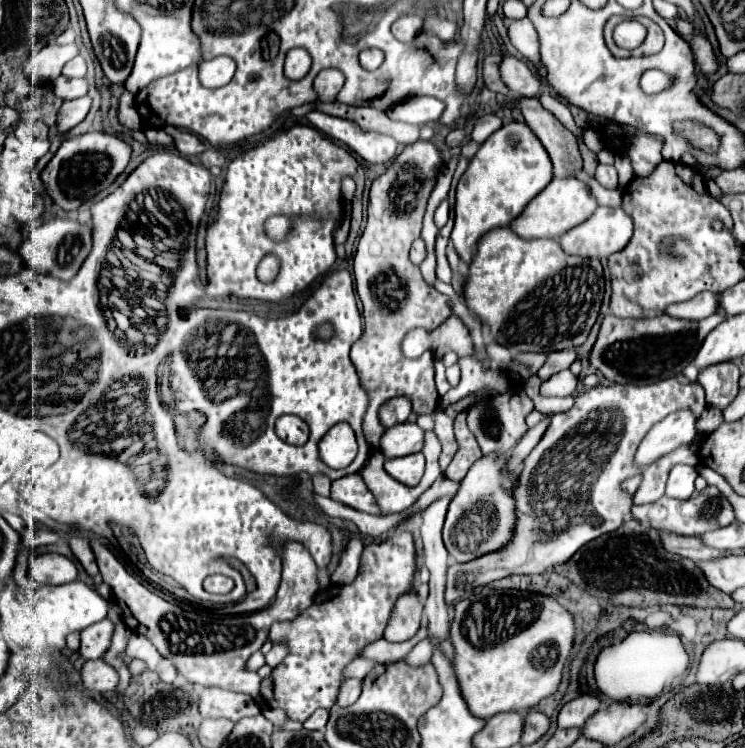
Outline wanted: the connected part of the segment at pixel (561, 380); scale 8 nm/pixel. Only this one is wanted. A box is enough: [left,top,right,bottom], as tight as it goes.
[540,369,577,397]

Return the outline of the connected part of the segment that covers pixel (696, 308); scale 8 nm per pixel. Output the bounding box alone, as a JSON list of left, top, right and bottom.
[667,291,719,321]

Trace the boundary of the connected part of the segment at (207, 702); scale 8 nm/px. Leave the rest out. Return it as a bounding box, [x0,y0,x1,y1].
[199,687,261,723]

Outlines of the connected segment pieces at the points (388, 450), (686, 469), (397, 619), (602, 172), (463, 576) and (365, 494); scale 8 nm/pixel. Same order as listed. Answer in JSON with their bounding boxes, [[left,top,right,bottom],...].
[[381,423,425,459],[667,465,697,499],[385,593,423,643],[595,165,617,189],[445,377,705,605],[331,473,383,517]]

